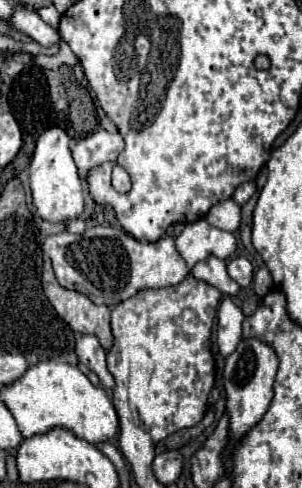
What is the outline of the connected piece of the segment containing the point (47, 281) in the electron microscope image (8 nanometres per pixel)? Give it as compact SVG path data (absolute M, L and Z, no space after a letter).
M44 259L42 289L44 289L44 295L48 297L50 305L58 313L58 317L62 317L70 325L72 331L98 335L102 347L106 351L110 351L114 337L112 337L112 331L110 331L110 311L108 311L108 307L104 307L104 305L98 307L86 295L60 287L48 259Z

